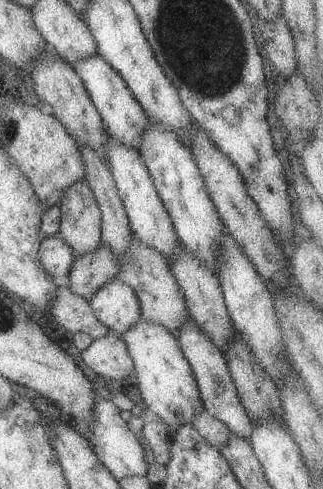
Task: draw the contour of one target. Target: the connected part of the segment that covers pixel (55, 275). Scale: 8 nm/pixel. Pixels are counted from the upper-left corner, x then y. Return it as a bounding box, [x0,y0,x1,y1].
[38,234,75,282]

